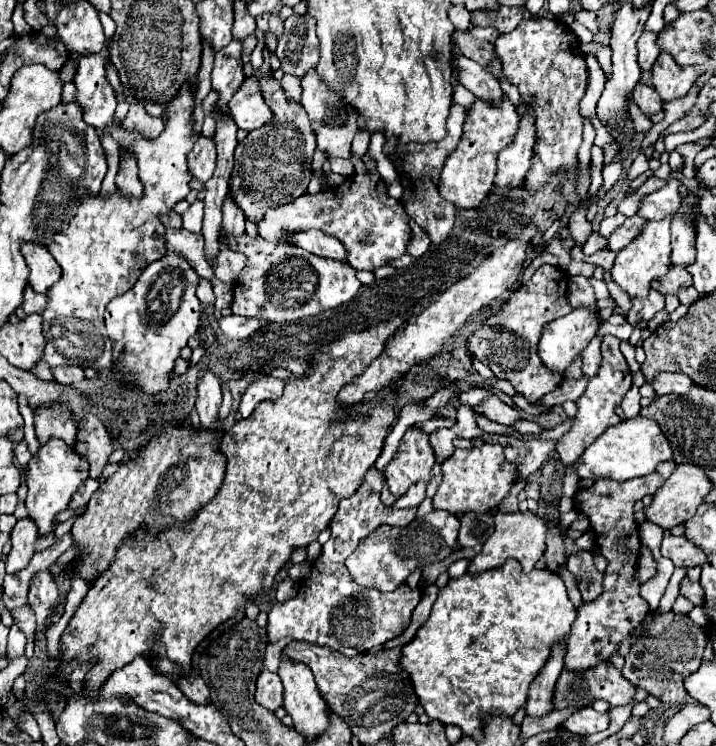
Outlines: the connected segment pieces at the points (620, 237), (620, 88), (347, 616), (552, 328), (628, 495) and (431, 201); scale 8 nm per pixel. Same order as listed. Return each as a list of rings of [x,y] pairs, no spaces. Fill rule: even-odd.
[[[632,216],[632,218],[626,218],[626,222],[610,236],[610,242],[608,242],[608,248],[610,250],[622,250],[628,242],[632,242],[632,238],[636,238],[636,234],[640,232],[640,226],[648,222],[648,220],[642,220],[638,216]]]
[[[624,2],[622,8],[616,14],[614,26],[612,26],[612,38],[610,38],[610,46],[612,46],[612,78],[606,82],[606,88],[602,92],[602,98],[598,100],[598,120],[604,126],[618,126],[620,122],[626,122],[630,112],[628,112],[628,94],[634,90],[634,86],[640,80],[640,66],[636,62],[636,42],[644,30],[644,22],[650,14],[650,8],[642,8],[642,10],[634,10],[632,2]]]
[[[374,468],[364,476],[362,486],[354,496],[344,498],[338,506],[336,516],[330,522],[332,536],[322,546],[322,556],[312,564],[310,578],[300,582],[298,594],[286,602],[274,604],[268,614],[268,638],[270,642],[278,642],[284,636],[296,640],[308,640],[318,646],[328,646],[332,650],[342,652],[344,656],[364,654],[374,646],[382,646],[394,636],[402,634],[410,624],[412,610],[420,602],[420,590],[410,590],[408,584],[400,586],[392,594],[380,594],[378,590],[362,590],[356,586],[346,568],[346,558],[356,550],[358,542],[364,540],[372,530],[382,524],[390,526],[408,526],[416,508],[396,510],[388,508],[380,502],[380,488],[384,476]]]
[[[588,308],[572,310],[570,314],[546,324],[538,344],[544,366],[548,366],[548,370],[554,374],[566,376],[570,364],[596,336],[596,330],[596,314],[592,314]]]
[[[654,472],[650,480],[596,480],[590,488],[580,488],[574,494],[574,508],[590,520],[594,542],[602,542],[600,552],[606,556],[608,568],[604,572],[604,592],[600,598],[596,598],[596,602],[582,602],[582,606],[578,606],[578,618],[572,624],[572,634],[566,646],[564,670],[584,672],[600,662],[606,662],[618,650],[620,642],[646,618],[648,602],[640,596],[640,584],[634,578],[638,550],[642,546],[640,528],[634,520],[634,502],[654,494],[662,484],[664,478]]]
[[[452,104],[448,124],[446,124],[448,138],[444,138],[440,142],[430,142],[430,144],[402,146],[402,144],[396,144],[394,140],[384,144],[384,154],[394,162],[396,172],[400,176],[400,184],[404,186],[402,204],[404,204],[408,216],[414,218],[414,222],[430,236],[434,246],[442,244],[448,238],[448,234],[454,226],[454,218],[456,218],[456,208],[450,202],[446,202],[444,198],[440,198],[440,194],[438,194],[438,180],[440,180],[440,170],[444,168],[448,154],[452,154],[452,150],[456,150],[456,146],[462,138],[464,118],[466,118],[466,108],[460,104]]]

